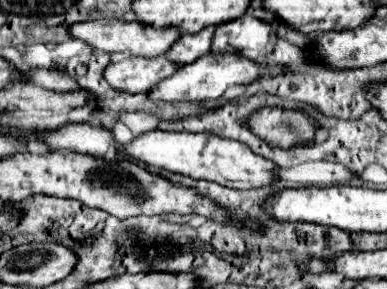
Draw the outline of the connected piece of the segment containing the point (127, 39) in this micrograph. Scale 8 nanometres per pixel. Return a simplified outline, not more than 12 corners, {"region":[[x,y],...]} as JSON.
{"region":[[117,18],[71,24],[69,34],[93,50],[153,58],[179,38]]}

